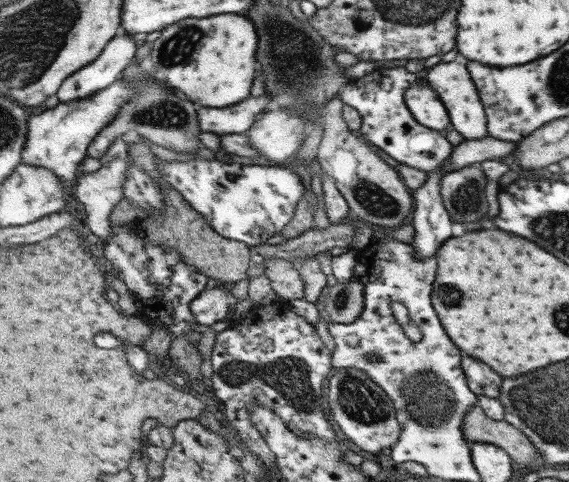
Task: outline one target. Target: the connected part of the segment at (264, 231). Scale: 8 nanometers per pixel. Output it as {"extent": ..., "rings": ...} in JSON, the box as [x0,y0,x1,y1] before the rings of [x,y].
{"extent":[158,158,306,244],"rings":[[[197,158],[188,161],[158,161],[164,178],[178,188],[188,202],[206,216],[206,220],[226,238],[246,244],[267,244],[272,237],[284,232],[306,196],[301,174],[292,164],[265,166],[259,164],[227,164],[214,159]]]}

